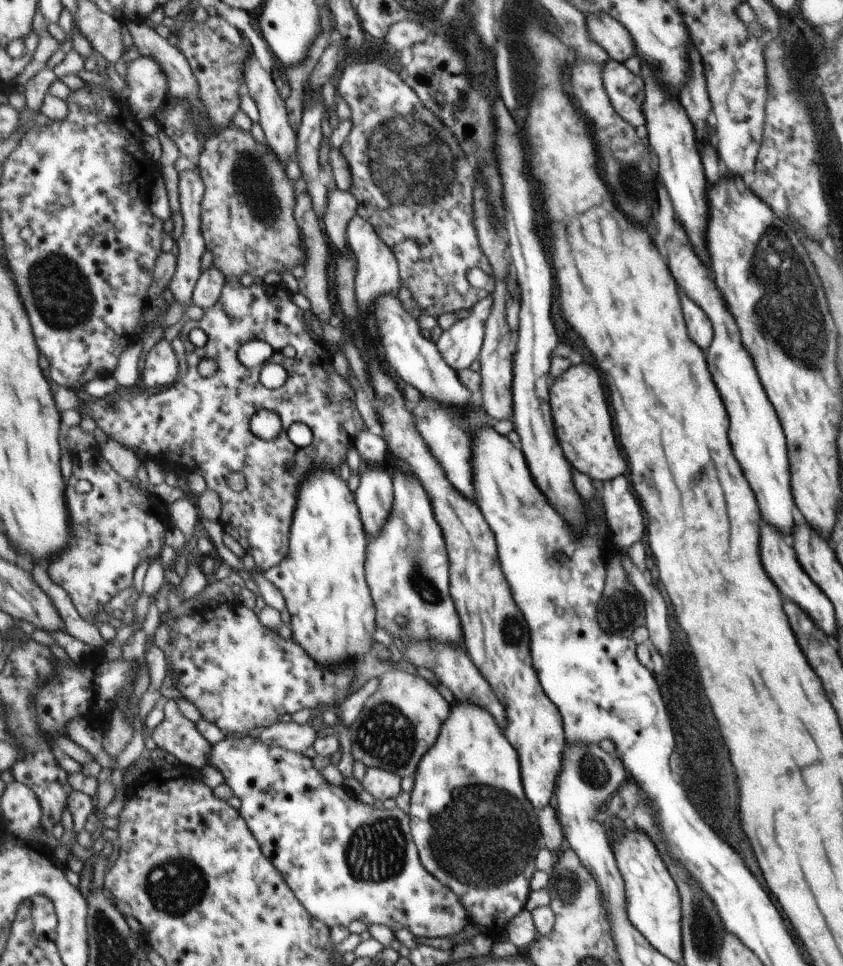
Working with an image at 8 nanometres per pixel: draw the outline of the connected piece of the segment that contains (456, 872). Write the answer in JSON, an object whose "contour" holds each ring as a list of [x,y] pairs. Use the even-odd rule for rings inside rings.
{"contour":[[[455,699],[451,706],[450,718],[443,723],[435,748],[419,764],[419,776],[415,778],[410,799],[412,833],[426,869],[459,896],[471,922],[486,927],[485,936],[493,939],[526,909],[532,891],[531,878],[537,870],[535,860],[545,847],[541,844],[543,833],[537,809],[525,792],[518,749],[506,737],[493,713],[471,701]]]}

